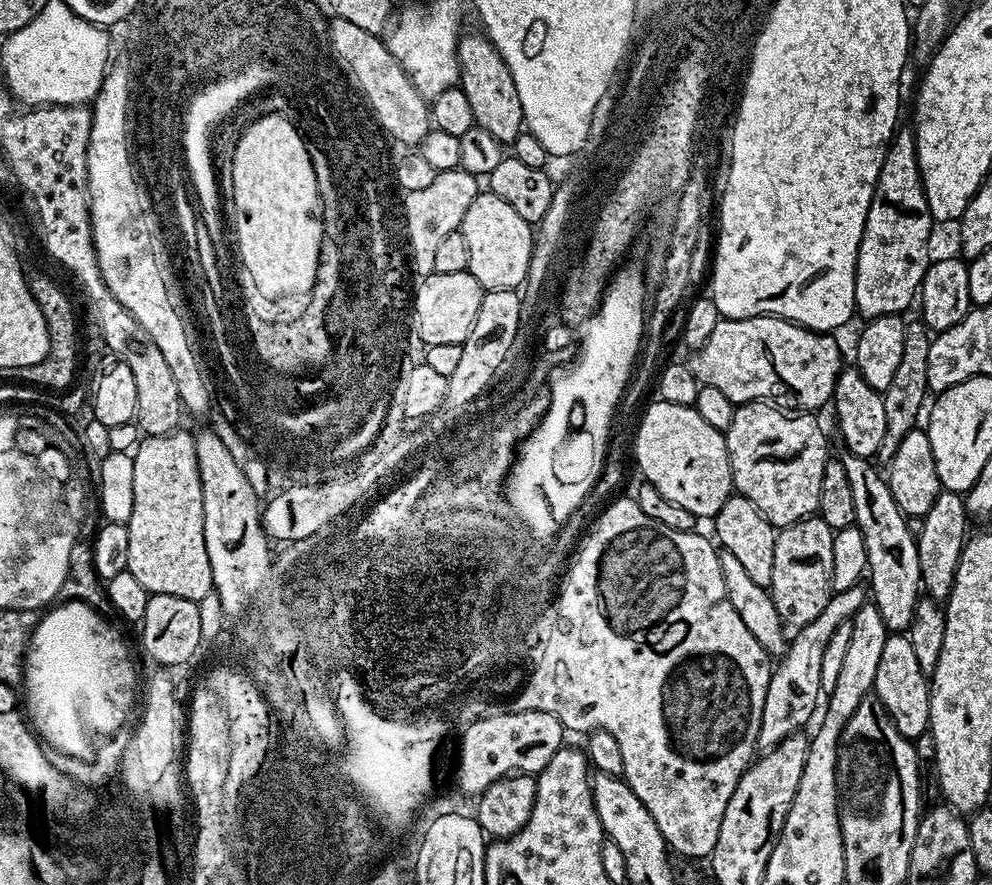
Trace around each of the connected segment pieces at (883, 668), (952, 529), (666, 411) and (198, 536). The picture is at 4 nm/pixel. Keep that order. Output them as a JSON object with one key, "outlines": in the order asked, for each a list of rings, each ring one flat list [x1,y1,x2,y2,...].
{"outlines":[[[889,635,886,646,882,650,882,659,878,662,874,695,882,702,882,706,886,706,898,734,915,741,917,736,929,731,930,680,922,670,922,666,918,666,918,657,914,654,914,646,910,646,907,635]],[[941,490,938,498,934,498,934,506,930,506,930,510,924,515,922,530,915,533,920,583,925,597,937,602,947,601,954,586,954,578,958,574,958,562,962,558,962,550,970,535,968,523,970,517,965,497,959,492]],[[657,399,644,412,640,420,640,429,636,432,636,464,645,481,658,490,670,502,678,502,682,510,690,510,697,518,714,518,718,510,733,495,734,485,732,483,732,467,728,457,728,442,725,433,714,430,709,426,702,414,696,412,692,406,678,406,665,400]],[[177,430,165,436,144,436,134,449,134,510,127,523,130,550,126,571,134,574,149,594,174,594,199,602,214,589,210,558,206,554,196,442,191,431,184,431]]]}

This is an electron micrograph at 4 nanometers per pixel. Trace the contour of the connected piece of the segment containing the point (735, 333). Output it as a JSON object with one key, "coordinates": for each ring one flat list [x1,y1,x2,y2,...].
{"coordinates":[[751,316,745,320,726,320,720,318,713,333,702,347,691,353,690,367,697,380,706,386,722,390,726,398,739,406,751,404,753,400,775,402,784,410,799,410,812,414,823,404,827,405,834,394,834,386,840,377,846,360,840,357,840,344,837,337,823,332,811,332,800,324,783,320,780,316]]}

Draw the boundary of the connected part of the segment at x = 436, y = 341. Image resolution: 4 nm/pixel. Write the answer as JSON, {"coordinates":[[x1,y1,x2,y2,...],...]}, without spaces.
{"coordinates":[[468,271,458,274,433,272,419,283,414,288,412,306,415,320,420,324,419,335,424,345,443,346,449,342,464,344,474,326,474,318,478,318,478,306,482,306,485,293,478,278,474,278]]}

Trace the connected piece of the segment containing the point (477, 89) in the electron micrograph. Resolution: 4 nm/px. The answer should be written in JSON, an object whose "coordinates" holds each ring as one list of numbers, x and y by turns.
{"coordinates":[[465,31,456,47,456,62,460,65,458,87,469,99,470,110,474,110,475,127,490,130,494,138,508,146,518,138,518,134,525,127,522,101,518,98,518,86,514,86,514,78,492,41,483,31,475,31]]}

